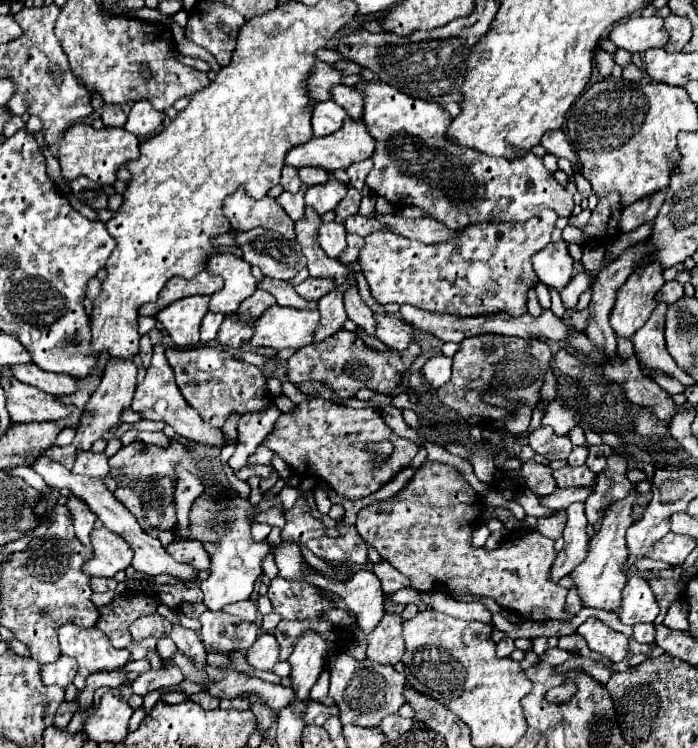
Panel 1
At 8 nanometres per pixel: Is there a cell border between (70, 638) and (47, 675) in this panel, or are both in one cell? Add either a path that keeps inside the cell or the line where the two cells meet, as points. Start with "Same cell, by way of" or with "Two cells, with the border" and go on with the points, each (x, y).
Two cells, with the border (61, 655), (73, 657), (77, 661), (77, 671), (73, 683)

